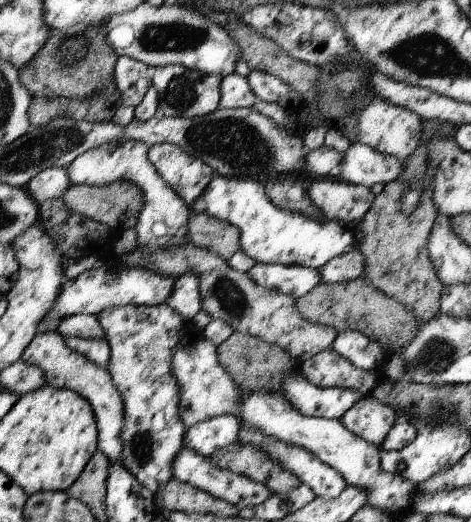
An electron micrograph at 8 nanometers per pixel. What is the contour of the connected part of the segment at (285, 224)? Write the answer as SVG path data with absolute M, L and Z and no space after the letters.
M214 175L207 183L204 191L191 203L190 209L194 212L205 213L226 223L232 224L242 232L242 247L246 255L249 255L256 263L282 264L285 266L304 266L319 269L327 261L337 255L345 254L350 250L358 250L363 238L363 233L358 222L341 222L326 218L324 222L317 222L304 217L296 212L278 209L268 199L265 187L256 180L242 180Z

